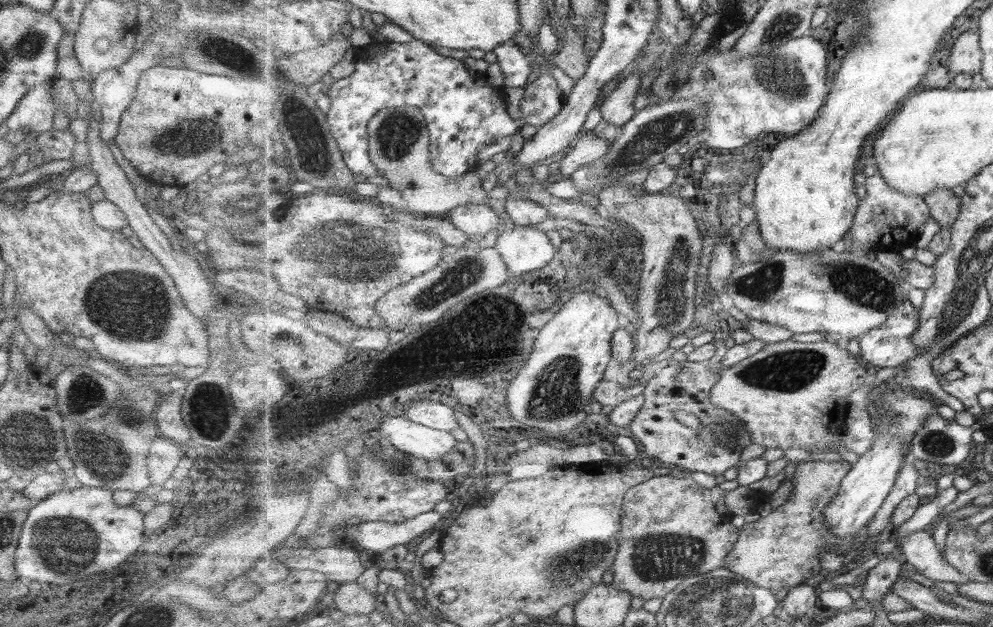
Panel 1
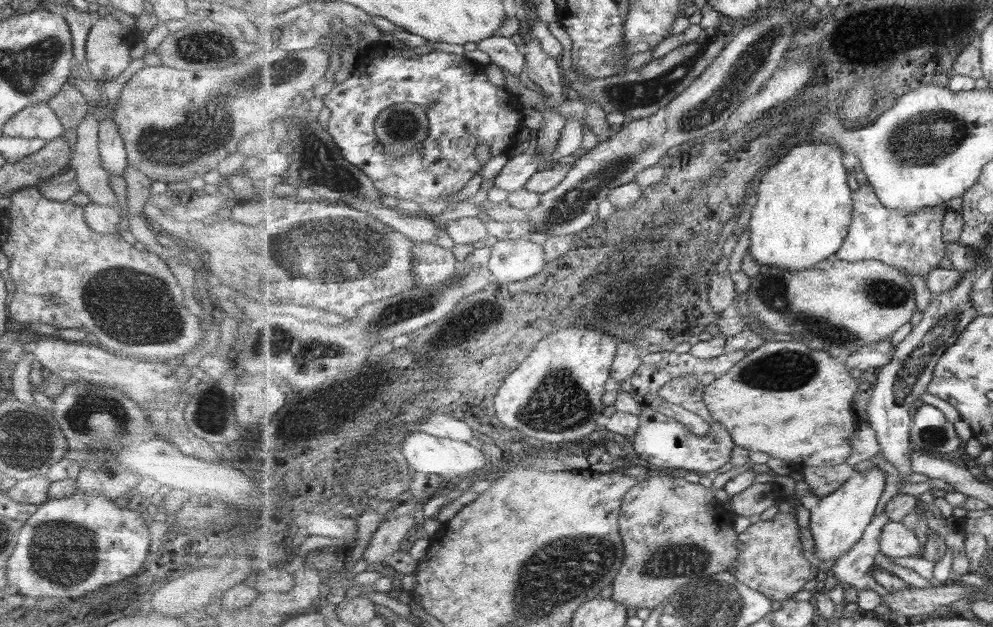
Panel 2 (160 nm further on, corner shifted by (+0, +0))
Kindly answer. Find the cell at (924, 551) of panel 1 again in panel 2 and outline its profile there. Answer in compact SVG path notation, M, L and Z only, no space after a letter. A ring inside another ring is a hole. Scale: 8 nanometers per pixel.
M889 521L880 536L880 552L887 557L921 557L923 549L915 532L899 521Z

